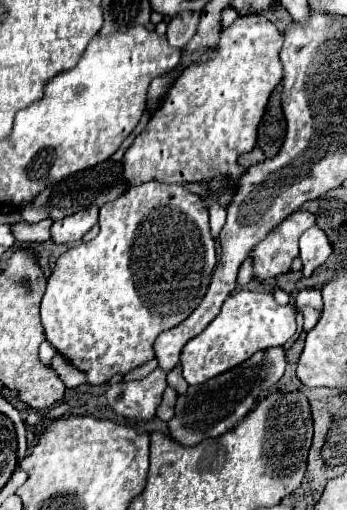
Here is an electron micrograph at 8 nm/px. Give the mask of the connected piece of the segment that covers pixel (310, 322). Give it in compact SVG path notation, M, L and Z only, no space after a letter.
M305 307L305 309L299 309L301 313L303 313L303 317L305 317L305 325L303 325L303 331L307 333L307 331L311 331L313 327L315 327L315 323L319 321L319 311L315 311L315 309L311 309L311 307Z

